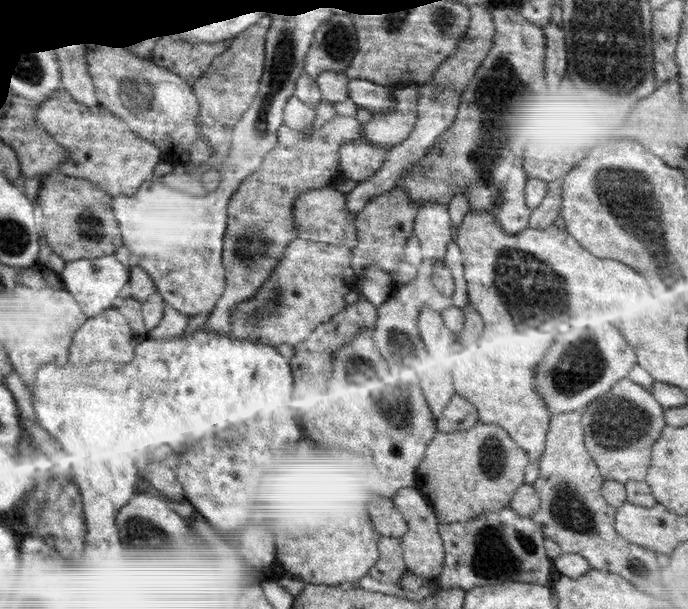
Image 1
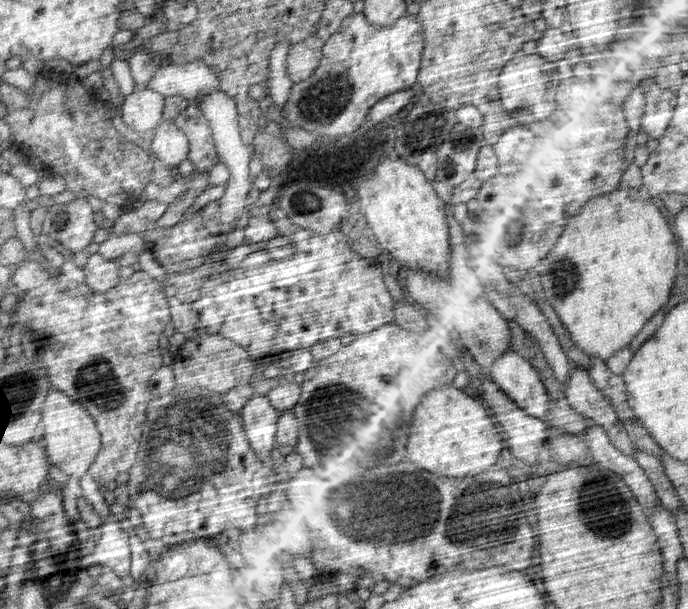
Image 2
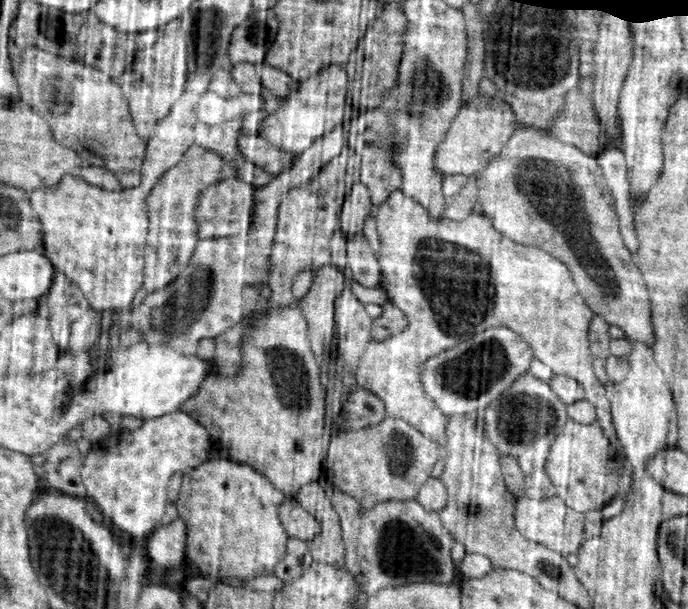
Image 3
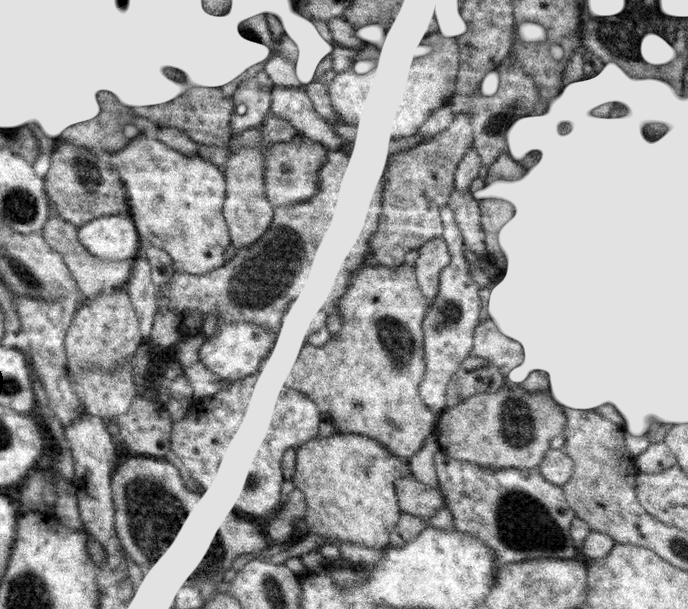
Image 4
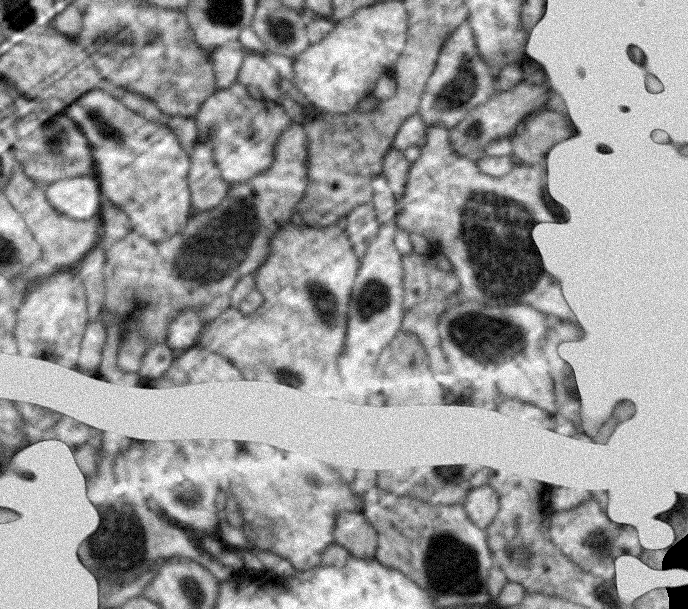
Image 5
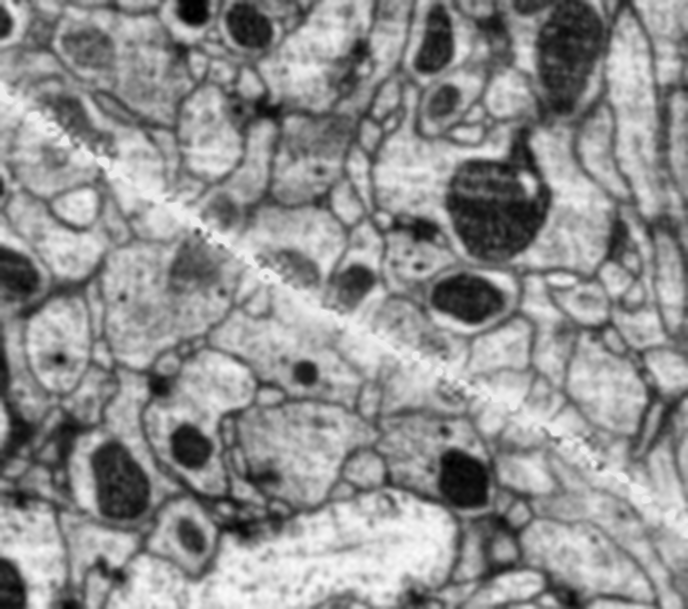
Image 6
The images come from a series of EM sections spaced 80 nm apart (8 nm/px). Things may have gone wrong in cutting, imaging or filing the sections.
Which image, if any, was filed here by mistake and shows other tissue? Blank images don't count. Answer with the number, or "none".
2

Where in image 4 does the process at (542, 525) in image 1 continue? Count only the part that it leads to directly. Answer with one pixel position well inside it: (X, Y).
(603, 492)

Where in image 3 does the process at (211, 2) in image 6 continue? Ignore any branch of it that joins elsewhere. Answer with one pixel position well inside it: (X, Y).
(154, 84)

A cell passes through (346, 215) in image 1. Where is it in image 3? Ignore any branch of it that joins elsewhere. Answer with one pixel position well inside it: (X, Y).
(228, 210)

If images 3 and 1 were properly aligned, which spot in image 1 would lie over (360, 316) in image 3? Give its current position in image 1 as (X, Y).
(440, 325)

